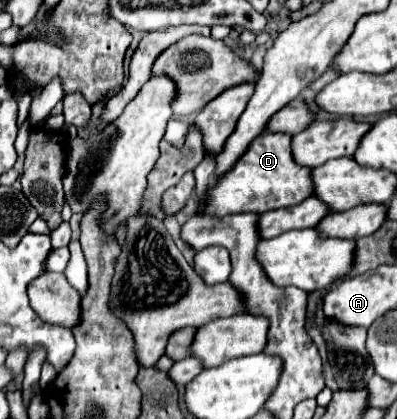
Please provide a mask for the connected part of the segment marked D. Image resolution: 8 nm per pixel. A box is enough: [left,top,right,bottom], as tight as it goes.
[204,133,314,217]

